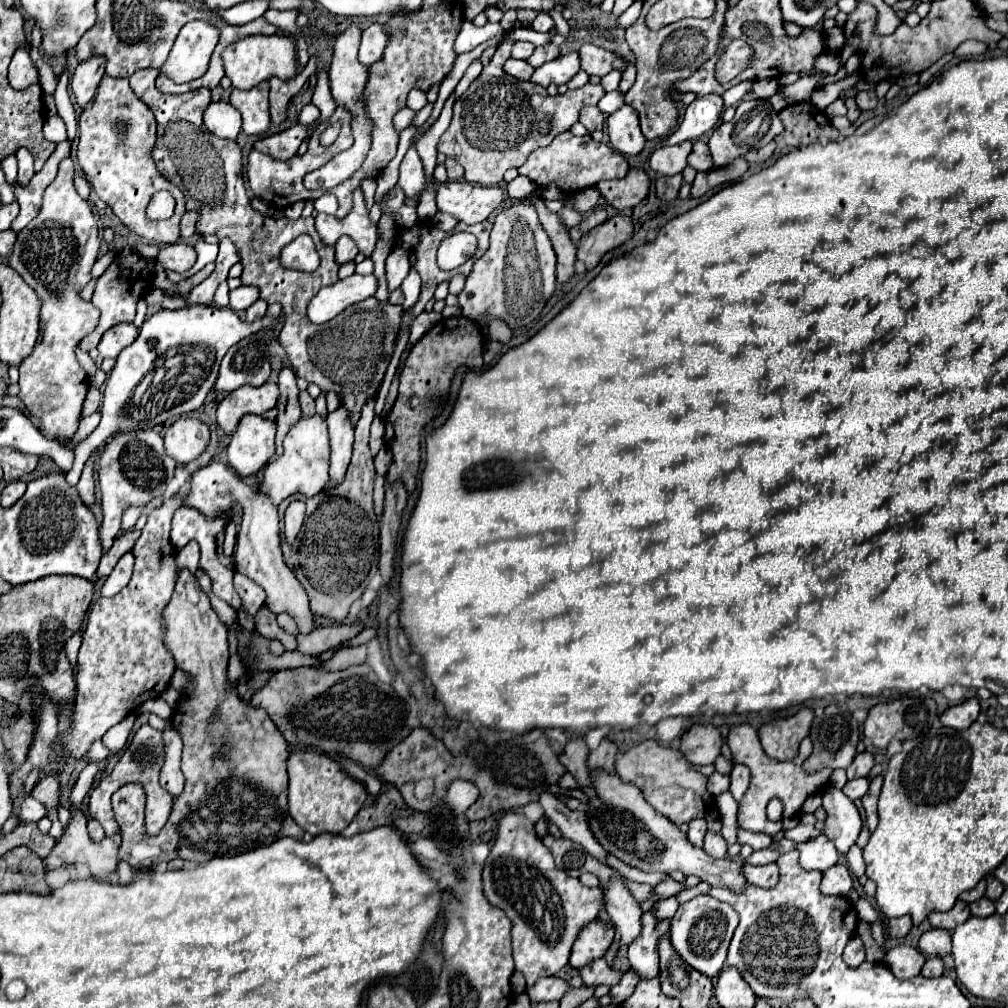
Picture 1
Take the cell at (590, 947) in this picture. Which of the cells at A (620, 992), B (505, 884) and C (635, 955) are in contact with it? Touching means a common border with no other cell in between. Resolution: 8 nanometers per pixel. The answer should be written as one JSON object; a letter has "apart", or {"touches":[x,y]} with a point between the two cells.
{"A":"apart","B":{"touches":[577,935]},"C":"apart"}

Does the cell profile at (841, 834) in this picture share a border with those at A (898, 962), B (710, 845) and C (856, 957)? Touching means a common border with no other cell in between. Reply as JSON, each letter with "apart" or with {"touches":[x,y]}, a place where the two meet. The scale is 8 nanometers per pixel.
{"A":"apart","B":"apart","C":"apart"}

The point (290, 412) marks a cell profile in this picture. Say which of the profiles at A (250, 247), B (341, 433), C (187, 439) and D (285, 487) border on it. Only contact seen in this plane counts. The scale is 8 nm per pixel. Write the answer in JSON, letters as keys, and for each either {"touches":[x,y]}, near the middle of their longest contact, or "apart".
{"A":{"touches":[292,368]},"B":"apart","C":"apart","D":{"touches":[285,436]}}

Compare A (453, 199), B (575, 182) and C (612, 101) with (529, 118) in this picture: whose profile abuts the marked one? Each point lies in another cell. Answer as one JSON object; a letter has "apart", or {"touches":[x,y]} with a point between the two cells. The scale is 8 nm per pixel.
{"A":{"touches":[481,185]},"B":{"touches":[541,147]},"C":{"touches":[600,97]}}

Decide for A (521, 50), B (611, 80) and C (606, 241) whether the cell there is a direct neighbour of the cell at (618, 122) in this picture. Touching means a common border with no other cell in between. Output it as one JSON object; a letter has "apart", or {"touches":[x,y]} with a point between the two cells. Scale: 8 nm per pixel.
{"A":"apart","B":"apart","C":"apart"}

